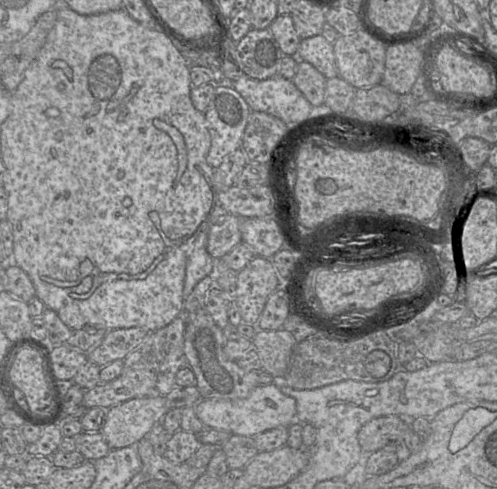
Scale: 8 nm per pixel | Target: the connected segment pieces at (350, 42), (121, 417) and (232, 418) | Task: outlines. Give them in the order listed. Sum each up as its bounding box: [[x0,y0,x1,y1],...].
[[333,28,386,89],[100,396,169,450],[195,381,297,437]]

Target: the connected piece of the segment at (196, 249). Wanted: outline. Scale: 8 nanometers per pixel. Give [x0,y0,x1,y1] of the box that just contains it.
[183,230,215,300]

